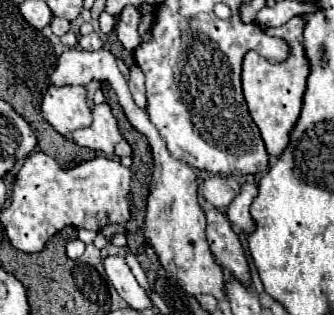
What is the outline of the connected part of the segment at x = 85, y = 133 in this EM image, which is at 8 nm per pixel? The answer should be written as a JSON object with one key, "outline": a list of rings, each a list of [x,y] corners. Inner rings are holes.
{"outline":[[[107,103],[93,107],[93,123],[85,129],[77,129],[73,133],[73,141],[81,147],[89,147],[95,151],[103,151],[107,155],[113,153],[113,147],[121,141],[117,119],[111,113]]]}

